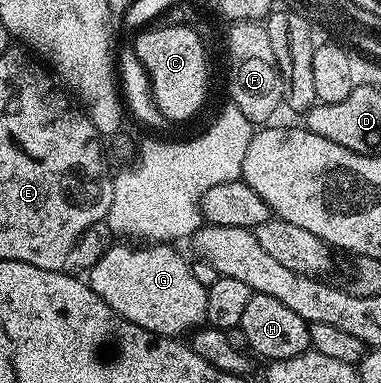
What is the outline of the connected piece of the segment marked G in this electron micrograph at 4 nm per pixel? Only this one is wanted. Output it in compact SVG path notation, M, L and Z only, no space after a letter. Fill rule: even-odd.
M117 242L94 262L87 275L89 288L127 322L135 322L135 326L143 326L151 334L184 337L206 323L207 287L190 268L190 261L173 248L176 247L169 242L149 242L144 246Z

